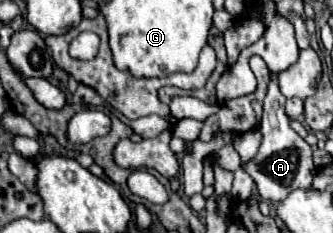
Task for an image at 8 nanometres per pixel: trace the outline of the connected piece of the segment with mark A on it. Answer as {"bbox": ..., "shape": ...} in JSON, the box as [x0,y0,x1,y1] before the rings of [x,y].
{"bbox":[243,74,313,202],"shape":[[[271,74],[271,82],[269,82],[269,92],[267,98],[263,102],[263,120],[259,124],[259,130],[263,132],[263,142],[259,146],[259,152],[253,160],[247,162],[247,166],[243,166],[249,176],[253,178],[253,182],[257,184],[257,192],[263,200],[271,200],[271,202],[281,202],[289,192],[293,192],[295,188],[309,188],[311,180],[313,180],[313,150],[311,146],[291,128],[289,124],[289,116],[283,110],[285,98],[277,88],[277,76]]]}

